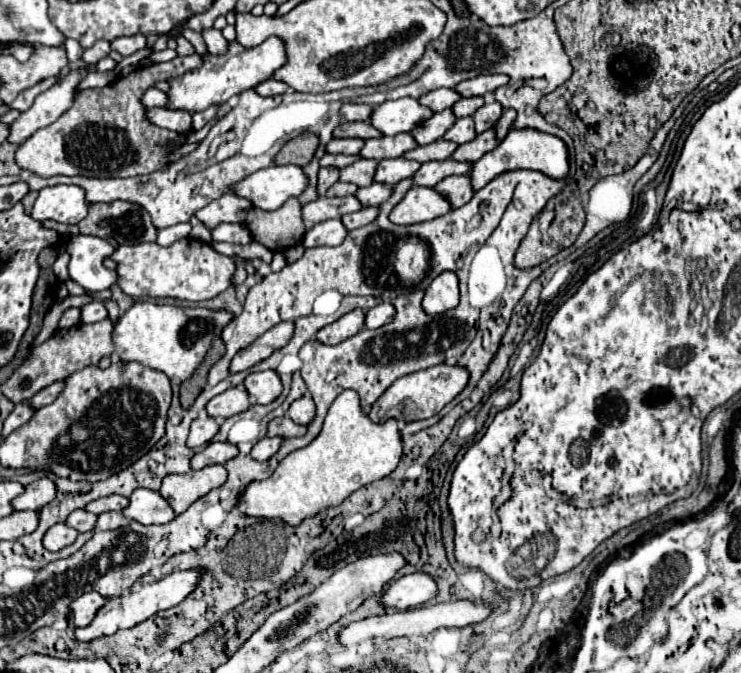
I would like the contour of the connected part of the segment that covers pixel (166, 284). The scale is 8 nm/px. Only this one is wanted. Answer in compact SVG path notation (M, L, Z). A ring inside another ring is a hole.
M183 238L167 248L159 244L135 244L135 246L117 246L111 254L117 264L119 286L125 294L133 298L177 298L199 302L213 298L225 292L233 282L235 264L229 256L213 250L211 244L205 244L195 238Z

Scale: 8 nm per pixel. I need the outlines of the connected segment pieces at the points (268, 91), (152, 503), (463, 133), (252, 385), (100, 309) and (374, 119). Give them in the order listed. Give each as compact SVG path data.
M269 78L265 82L261 82L257 88L255 88L261 96L277 96L277 94L285 94L289 90L289 86L285 82L279 82L275 78Z
M135 490L129 498L129 506L123 510L123 516L129 520L137 520L139 524L167 524L175 518L175 512L167 504L167 500L153 490Z
M467 116L467 118L459 118L459 120L447 130L447 134L445 134L443 138L445 138L445 140L453 140L453 142L457 142L457 144L465 144L465 142L471 142L475 136L477 136L477 132L475 132L475 122L473 122L471 116Z
M273 370L253 372L253 374L249 374L245 378L243 384L245 384L247 392L249 392L249 402L251 404L269 404L283 390L283 384L281 384L277 372L273 372Z
M89 302L81 308L81 322L89 324L89 322L101 322L103 318L107 318L107 310L101 302Z
M415 98L387 100L377 106L371 114L371 124L385 136L395 136L399 132L411 132L415 126L423 124L433 116L433 110L419 104Z

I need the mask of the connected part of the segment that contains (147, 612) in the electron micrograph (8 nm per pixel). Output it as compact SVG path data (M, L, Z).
M175 568L171 574L167 574L165 578L157 580L157 582L143 584L133 592L123 592L119 598L109 598L105 602L105 606L99 608L99 614L95 616L91 626L75 628L75 638L81 642L89 642L89 640L95 640L99 636L111 636L121 628L133 628L135 624L147 620L149 616L153 616L161 610L169 610L169 608L177 606L179 602L183 602L199 586L201 578L203 578L203 568L191 568L191 570Z

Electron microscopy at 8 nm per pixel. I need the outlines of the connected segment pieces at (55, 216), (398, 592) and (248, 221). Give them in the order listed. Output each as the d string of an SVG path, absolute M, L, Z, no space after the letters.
M57 184L41 188L31 216L39 222L55 220L63 224L77 224L87 216L89 202L85 190L75 184Z
M415 572L395 580L389 586L389 590L381 596L381 602L397 610L407 610L407 608L421 606L435 596L437 596L435 578L425 572Z
M289 198L273 212L251 208L245 218L245 226L253 234L253 240L273 252L283 252L295 244L301 244L305 238L307 228L301 218L301 208L303 206L297 198Z

